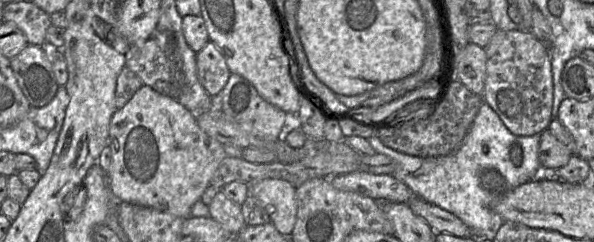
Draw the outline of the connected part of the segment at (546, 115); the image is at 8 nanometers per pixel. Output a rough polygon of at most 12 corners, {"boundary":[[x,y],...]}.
{"boundary":[[497,29],[483,100],[516,136],[552,121],[548,46]]}

